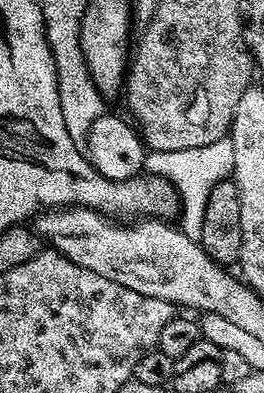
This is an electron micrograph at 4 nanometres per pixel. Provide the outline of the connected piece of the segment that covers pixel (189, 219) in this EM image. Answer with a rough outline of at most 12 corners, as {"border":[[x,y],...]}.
{"border":[[229,137],[150,150],[145,169],[172,183],[184,236],[201,242],[208,196],[234,173]]}

